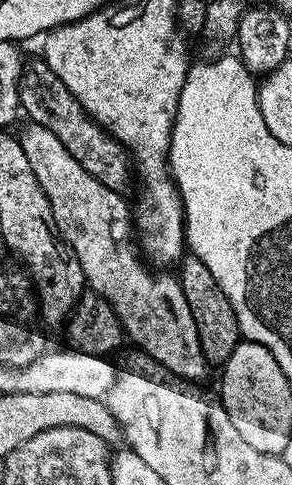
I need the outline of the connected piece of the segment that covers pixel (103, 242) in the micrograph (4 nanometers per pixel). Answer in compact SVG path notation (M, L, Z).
M31 123L25 126L18 133L20 146L26 151L34 179L38 179L46 199L50 199L54 223L58 223L58 231L74 251L87 288L110 302L127 340L153 357L164 368L161 370L184 383L202 380L210 366L202 355L202 343L198 343L198 327L194 315L190 315L190 303L186 303L175 276L167 277L167 272L153 271L146 264L134 240L134 213L129 202L127 205L121 194L110 191L110 187L85 171L46 127Z

